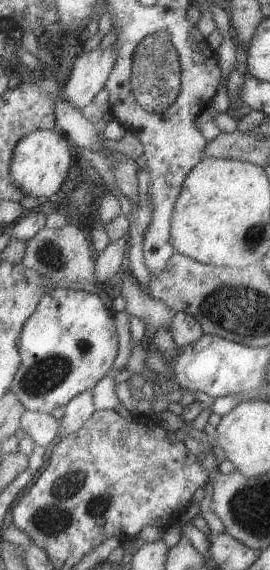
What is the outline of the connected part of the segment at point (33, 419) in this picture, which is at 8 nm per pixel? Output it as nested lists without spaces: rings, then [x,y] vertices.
[[[24,410],[20,417],[20,428],[35,444],[47,448],[55,439],[60,420],[55,420],[51,414]]]

